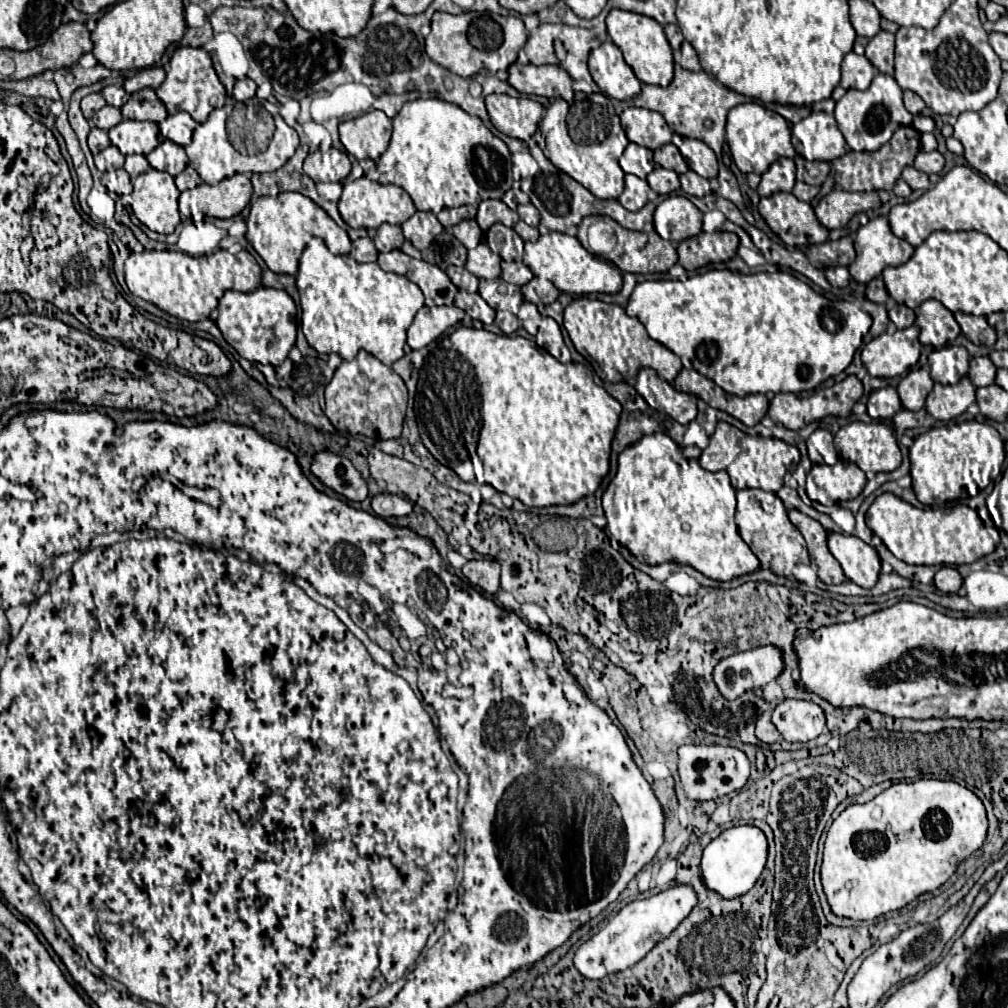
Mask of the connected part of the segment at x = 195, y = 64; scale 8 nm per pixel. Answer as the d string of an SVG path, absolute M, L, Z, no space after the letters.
M177 46L175 48L175 52L169 60L169 72L165 76L165 82L155 92L157 92L159 100L165 104L169 114L185 110L199 124L209 118L211 110L221 108L227 100L225 86L217 78L217 72L213 68L213 60L211 60L209 52L203 48L191 48L191 46Z

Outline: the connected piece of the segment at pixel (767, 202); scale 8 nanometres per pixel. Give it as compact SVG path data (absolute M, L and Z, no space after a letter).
M775 192L759 202L759 214L767 226L793 248L821 244L829 232L815 218L813 206L797 200L793 194Z

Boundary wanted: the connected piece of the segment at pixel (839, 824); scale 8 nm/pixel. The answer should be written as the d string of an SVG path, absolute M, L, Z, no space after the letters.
M943 780L899 782L883 790L867 804L847 806L831 824L825 838L821 884L831 912L851 920L875 920L881 914L903 908L917 896L945 884L957 870L959 862L975 852L987 832L983 802L965 786Z

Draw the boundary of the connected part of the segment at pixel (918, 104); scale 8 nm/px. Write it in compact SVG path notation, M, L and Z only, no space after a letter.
M905 90L905 92L903 92L903 100L905 100L905 108L907 108L911 114L919 114L919 112L923 112L923 108L925 108L923 98L919 98L919 94L915 94L915 92L911 92L911 90Z

